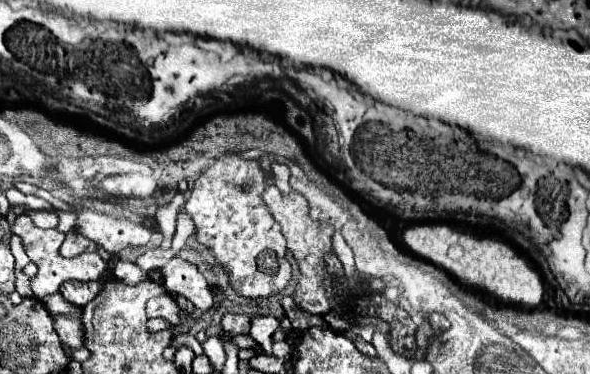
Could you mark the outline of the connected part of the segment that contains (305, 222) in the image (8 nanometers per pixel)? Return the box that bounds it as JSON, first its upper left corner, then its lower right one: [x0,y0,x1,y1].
[263,187,333,315]

